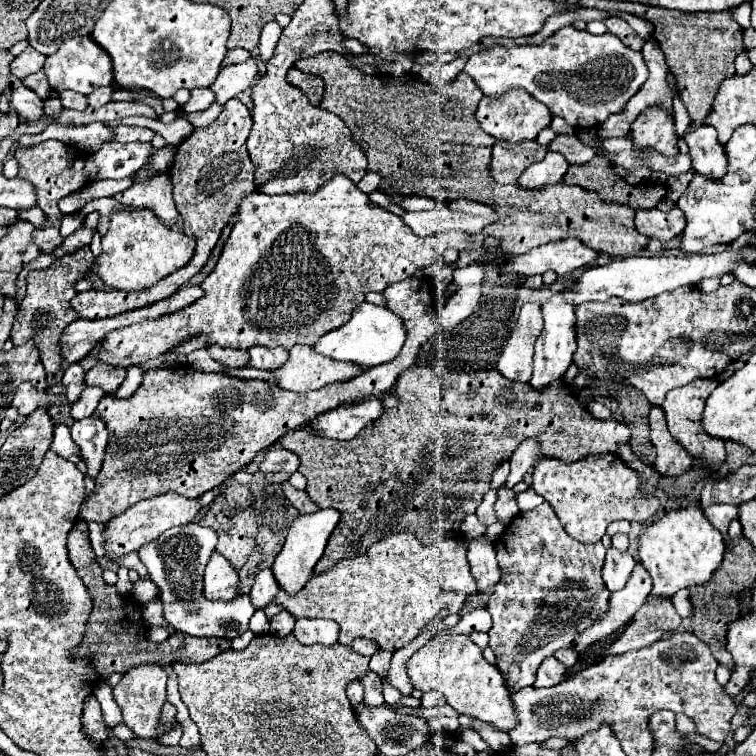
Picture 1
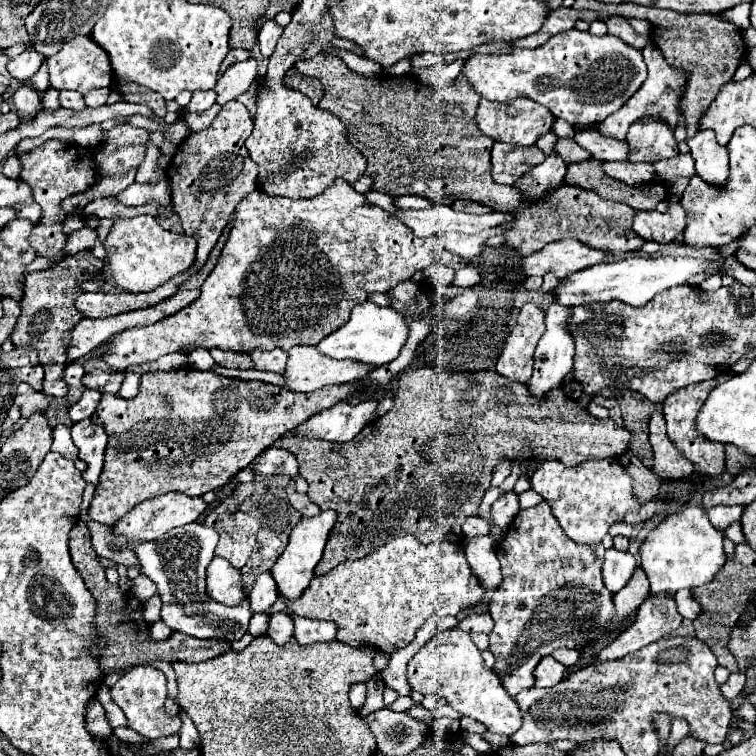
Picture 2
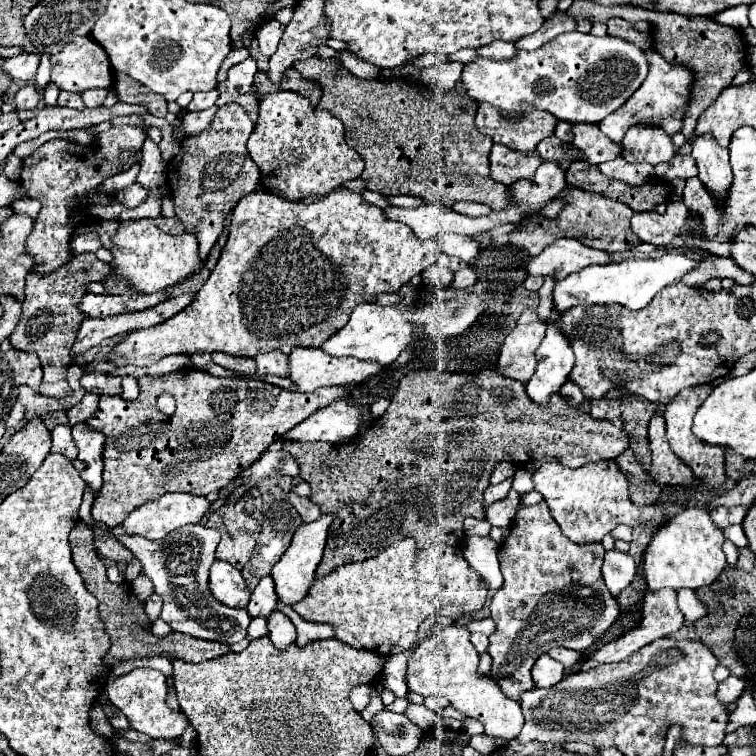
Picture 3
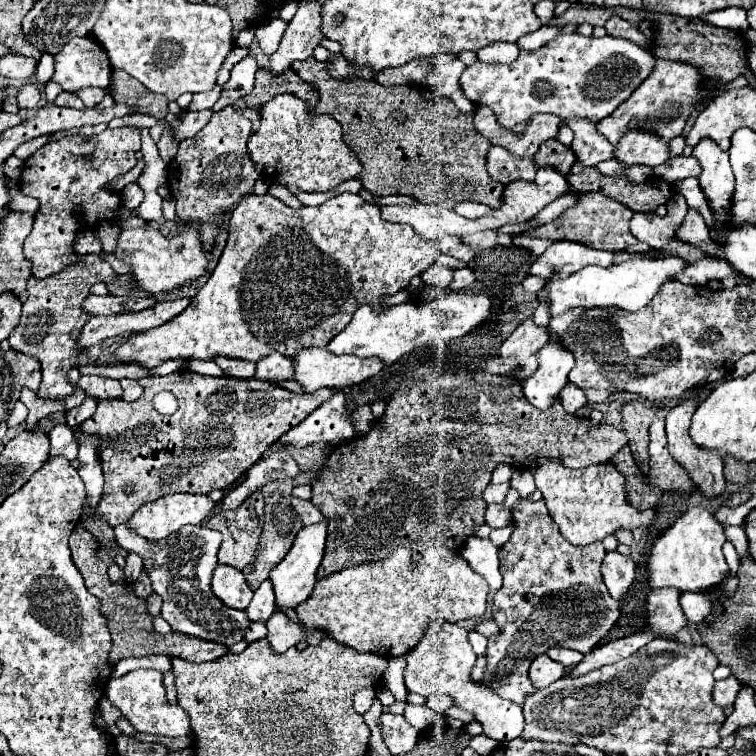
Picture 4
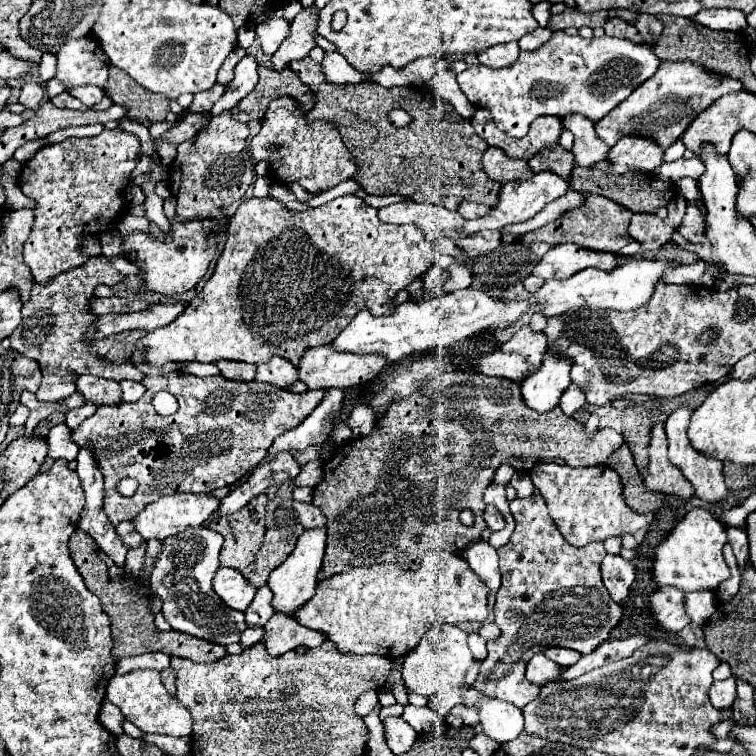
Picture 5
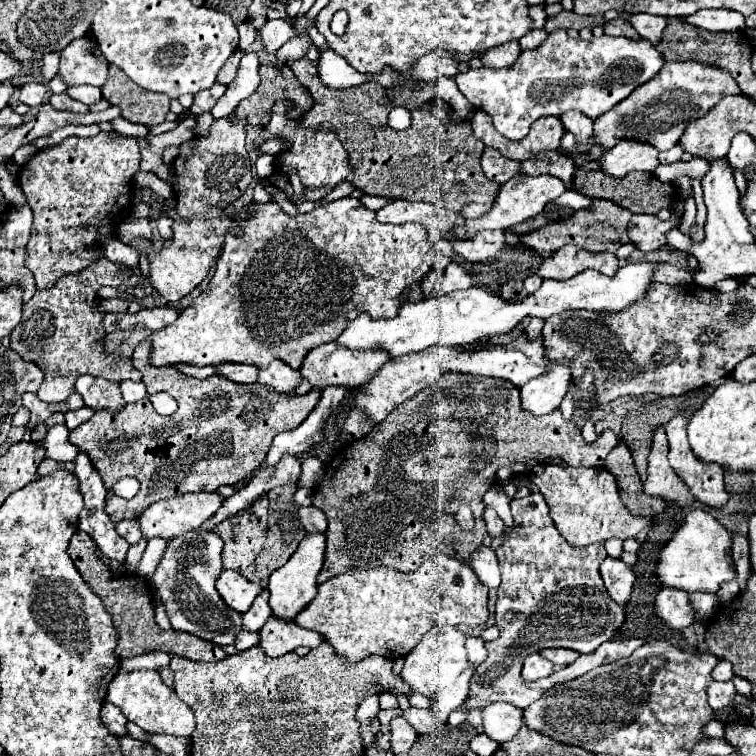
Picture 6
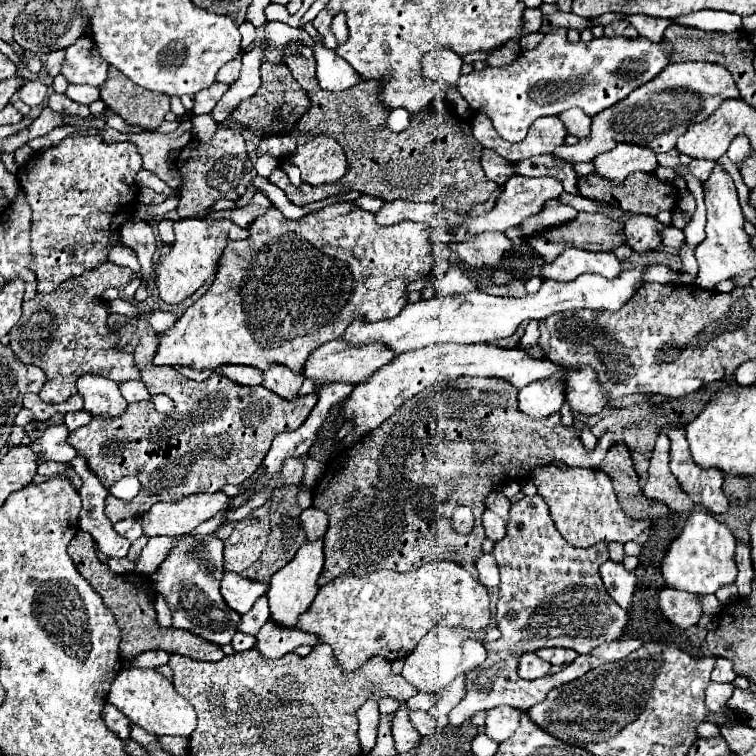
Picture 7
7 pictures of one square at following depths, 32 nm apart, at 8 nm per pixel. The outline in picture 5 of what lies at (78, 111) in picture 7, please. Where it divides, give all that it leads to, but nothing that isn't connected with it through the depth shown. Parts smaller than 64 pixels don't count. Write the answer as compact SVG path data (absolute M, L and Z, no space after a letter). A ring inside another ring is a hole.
M62 92L62 94L58 94L56 98L52 98L52 104L54 106L60 106L60 108L72 108L72 110L86 110L86 106L78 100L78 98L74 98L74 96L70 96L70 92Z

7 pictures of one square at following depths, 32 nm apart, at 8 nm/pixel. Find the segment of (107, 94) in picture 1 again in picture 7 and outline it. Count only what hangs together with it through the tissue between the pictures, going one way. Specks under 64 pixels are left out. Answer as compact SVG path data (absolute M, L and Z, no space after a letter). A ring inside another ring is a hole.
M70 84L66 90L66 96L70 100L80 102L80 104L92 104L92 102L100 100L100 90L96 86L74 86L74 84Z

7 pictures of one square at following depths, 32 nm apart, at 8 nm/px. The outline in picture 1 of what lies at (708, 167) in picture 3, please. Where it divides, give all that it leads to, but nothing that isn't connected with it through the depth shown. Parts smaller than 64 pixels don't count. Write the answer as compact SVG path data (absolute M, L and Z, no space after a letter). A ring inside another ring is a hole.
M708 124L700 126L688 126L686 144L690 146L690 158L692 168L704 176L720 178L726 172L726 156L724 148L716 138L716 128Z

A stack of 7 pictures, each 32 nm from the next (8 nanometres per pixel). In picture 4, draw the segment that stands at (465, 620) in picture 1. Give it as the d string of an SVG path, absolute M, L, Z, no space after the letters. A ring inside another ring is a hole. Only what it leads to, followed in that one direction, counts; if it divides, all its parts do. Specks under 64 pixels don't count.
M482 620L482 622L478 622L478 624L476 624L476 628L474 628L474 630L483 636L486 636L486 638L489 638L490 636L496 635L499 628L494 620Z

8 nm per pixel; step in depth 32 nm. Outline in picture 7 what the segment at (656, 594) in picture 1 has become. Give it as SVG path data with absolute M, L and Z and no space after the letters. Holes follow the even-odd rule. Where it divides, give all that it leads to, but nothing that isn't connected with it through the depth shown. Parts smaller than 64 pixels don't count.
M696 510L688 516L682 532L666 548L660 564L660 574L666 586L686 590L690 594L714 594L720 586L736 580L734 564L734 546L736 540L732 532L720 524L712 514Z

